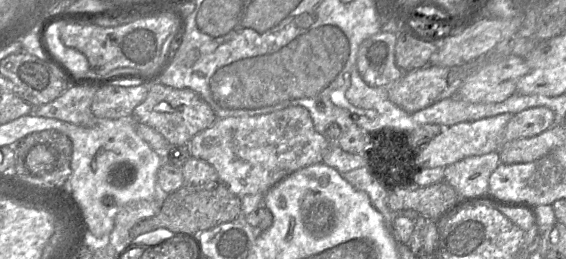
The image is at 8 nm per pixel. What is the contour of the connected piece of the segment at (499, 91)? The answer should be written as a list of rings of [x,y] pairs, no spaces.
[[[525,58],[492,62],[465,79],[455,97],[469,103],[500,103],[516,92],[518,81],[529,72]]]

